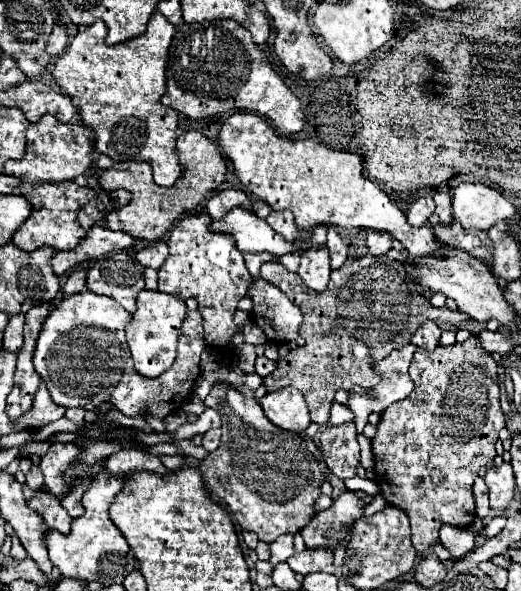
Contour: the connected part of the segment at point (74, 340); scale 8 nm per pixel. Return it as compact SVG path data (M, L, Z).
M90 291L66 297L50 313L38 337L34 367L50 389L54 403L64 407L98 407L100 403L112 403L114 409L128 417L150 413L160 419L184 405L200 375L200 353L206 347L200 313L186 313L178 337L176 361L172 369L156 379L142 377L130 361L124 335L124 327L130 319L132 315L126 313L126 309L122 309L114 299Z

